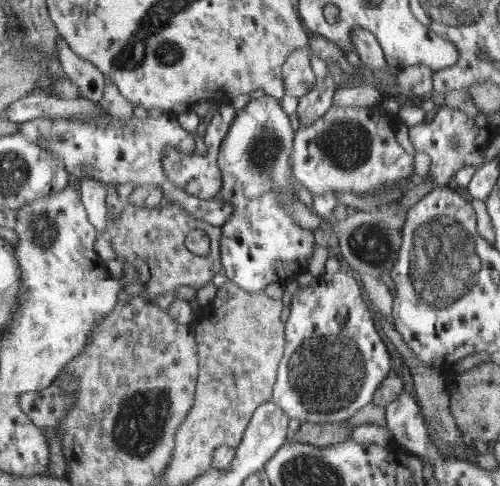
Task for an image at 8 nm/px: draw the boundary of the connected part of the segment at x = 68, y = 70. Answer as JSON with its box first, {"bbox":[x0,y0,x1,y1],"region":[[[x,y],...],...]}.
{"bbox":[57,34,106,104],"region":[[[59,34],[57,45],[59,45],[58,60],[65,74],[83,90],[81,95],[84,99],[100,104],[105,95],[106,75],[92,62],[73,52],[69,42],[61,34]]]}

